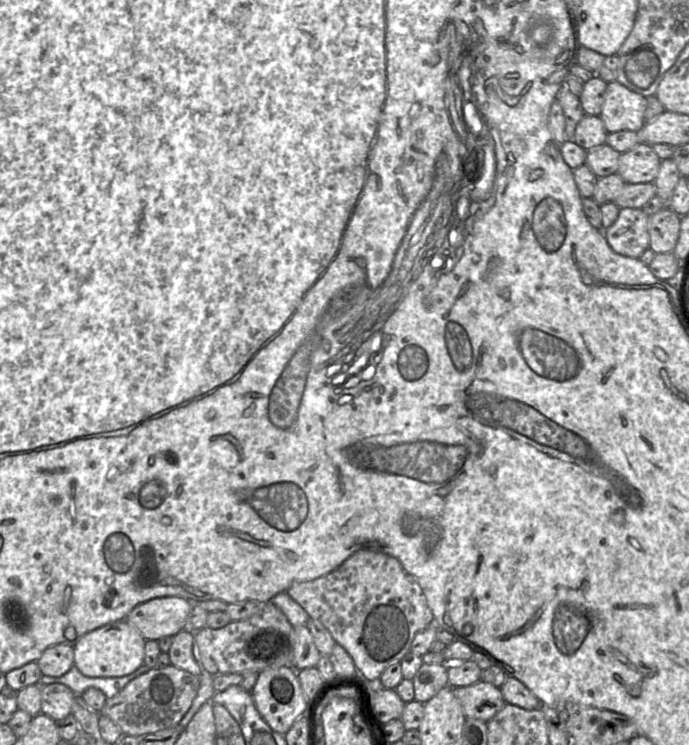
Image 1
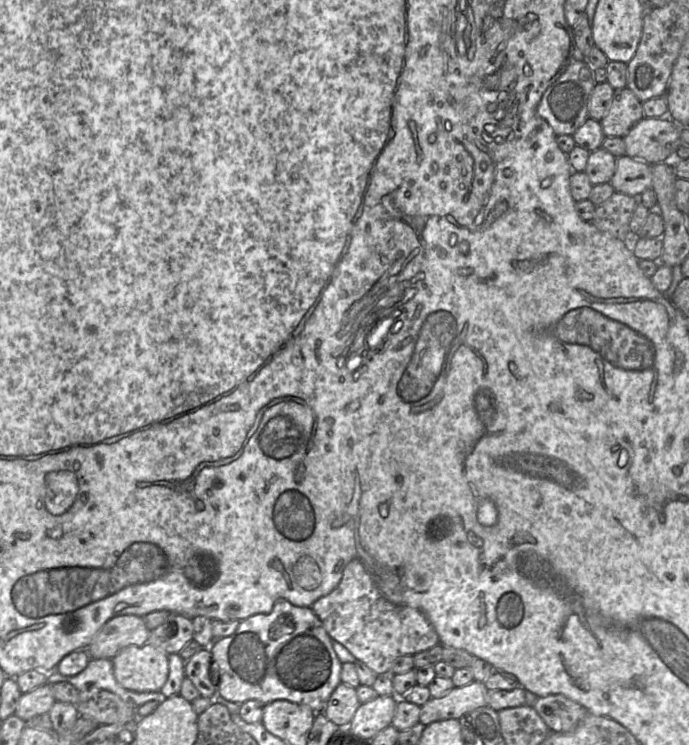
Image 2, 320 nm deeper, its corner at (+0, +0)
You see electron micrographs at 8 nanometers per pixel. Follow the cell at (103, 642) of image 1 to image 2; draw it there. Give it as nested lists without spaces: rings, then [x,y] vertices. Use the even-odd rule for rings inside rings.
[[[149,643],[125,647],[111,659],[114,677],[127,690],[159,692],[168,678],[168,656]]]

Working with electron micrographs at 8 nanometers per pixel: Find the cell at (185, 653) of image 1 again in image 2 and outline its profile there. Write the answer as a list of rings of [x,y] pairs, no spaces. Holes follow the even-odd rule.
[[[203,648],[185,662],[185,675],[192,681],[202,696],[215,698],[217,685],[210,677],[212,654],[209,648]]]

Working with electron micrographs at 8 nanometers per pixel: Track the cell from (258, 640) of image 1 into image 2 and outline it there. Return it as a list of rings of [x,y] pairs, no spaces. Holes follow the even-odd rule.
[[[280,599],[269,613],[243,619],[232,635],[213,641],[209,647],[212,654],[210,677],[217,685],[217,694],[228,701],[242,704],[248,700],[257,700],[266,705],[276,700],[288,700],[308,705],[315,712],[323,712],[331,694],[342,683],[343,663],[335,653],[332,641],[311,607],[295,606]]]

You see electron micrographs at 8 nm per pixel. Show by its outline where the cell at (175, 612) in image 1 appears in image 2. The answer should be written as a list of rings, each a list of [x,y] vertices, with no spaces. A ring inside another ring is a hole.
[[[115,616],[97,632],[86,651],[91,659],[112,659],[125,647],[146,644],[150,633],[141,616]]]

